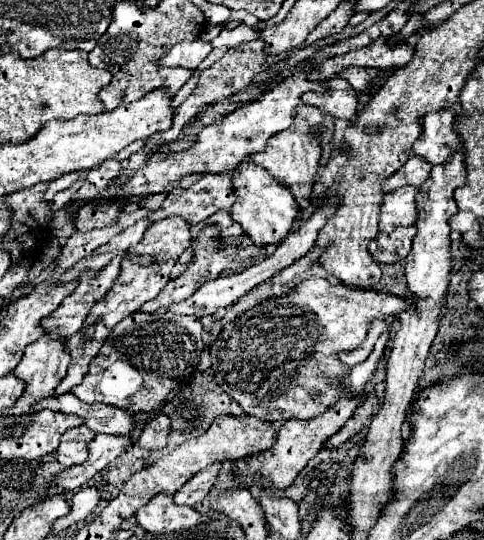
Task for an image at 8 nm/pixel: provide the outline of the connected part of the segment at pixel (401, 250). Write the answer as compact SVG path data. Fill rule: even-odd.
M399 227L393 233L379 233L375 241L369 243L369 253L379 263L401 261L407 257L413 237L415 237L415 227Z

